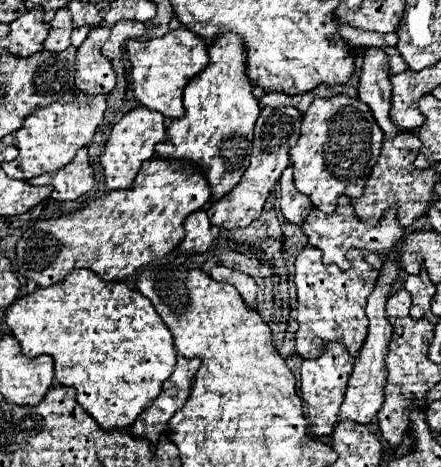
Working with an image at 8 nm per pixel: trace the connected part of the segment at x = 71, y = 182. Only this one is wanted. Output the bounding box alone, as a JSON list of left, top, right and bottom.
[29,148,93,200]

